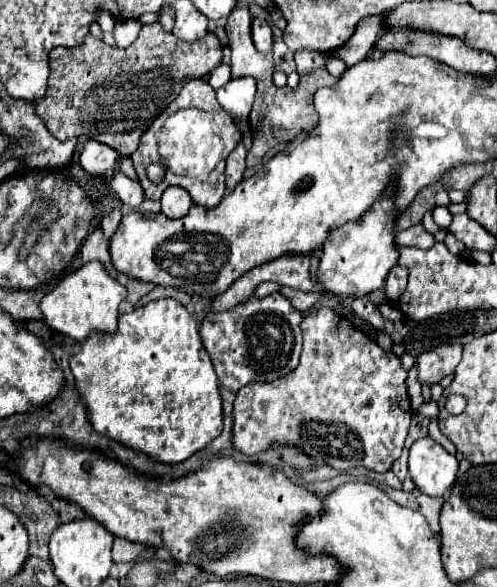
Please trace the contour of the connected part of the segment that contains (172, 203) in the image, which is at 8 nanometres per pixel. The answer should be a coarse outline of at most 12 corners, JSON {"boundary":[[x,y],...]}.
{"boundary":[[168,186],[162,194],[162,212],[182,218],[192,206],[184,188]]}

